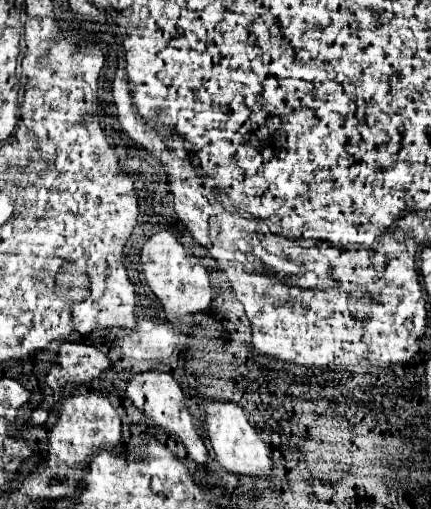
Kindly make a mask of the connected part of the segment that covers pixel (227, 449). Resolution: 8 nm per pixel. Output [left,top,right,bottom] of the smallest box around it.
[205,403,269,477]

